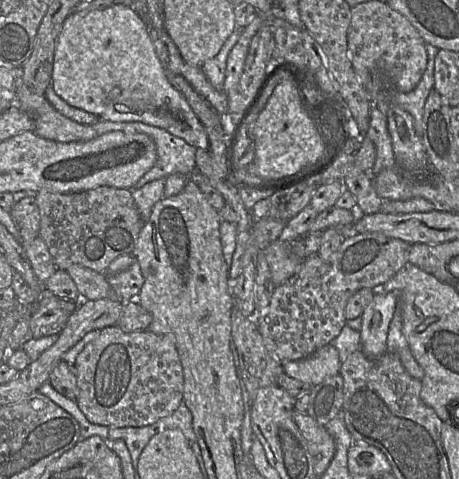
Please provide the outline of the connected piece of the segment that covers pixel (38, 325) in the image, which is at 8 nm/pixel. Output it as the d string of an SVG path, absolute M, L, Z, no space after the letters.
M44 289L35 310L30 315L34 338L60 334L79 302L61 298Z

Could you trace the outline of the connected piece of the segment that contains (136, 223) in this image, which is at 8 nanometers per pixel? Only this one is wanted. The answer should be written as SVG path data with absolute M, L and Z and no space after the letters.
M99 186L73 193L41 190L35 199L40 213L39 235L55 265L64 271L77 264L105 274L113 260L132 255L145 223L129 188Z

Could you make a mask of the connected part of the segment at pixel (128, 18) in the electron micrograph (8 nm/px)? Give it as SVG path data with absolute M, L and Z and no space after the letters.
M114 4L102 10L71 12L66 17L56 41L51 85L70 106L95 114L100 120L142 122L163 128L197 149L206 144L203 124L185 97L168 80L145 22L129 6Z

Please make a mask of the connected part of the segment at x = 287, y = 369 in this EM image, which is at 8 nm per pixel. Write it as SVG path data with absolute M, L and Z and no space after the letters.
M331 343L303 359L283 362L285 375L311 386L338 374L340 366L339 352Z

